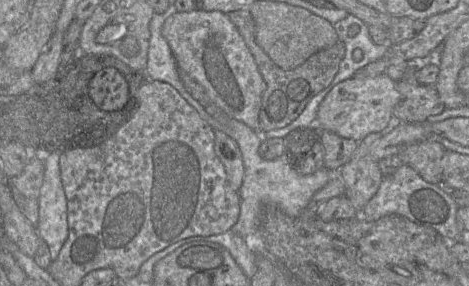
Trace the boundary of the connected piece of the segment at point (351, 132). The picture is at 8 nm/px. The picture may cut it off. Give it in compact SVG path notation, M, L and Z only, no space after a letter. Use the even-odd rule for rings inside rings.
M387 74L359 75L335 85L321 102L316 126L320 131L330 131L345 139L361 141L371 133L384 133L392 124L393 110L398 101L397 83Z

